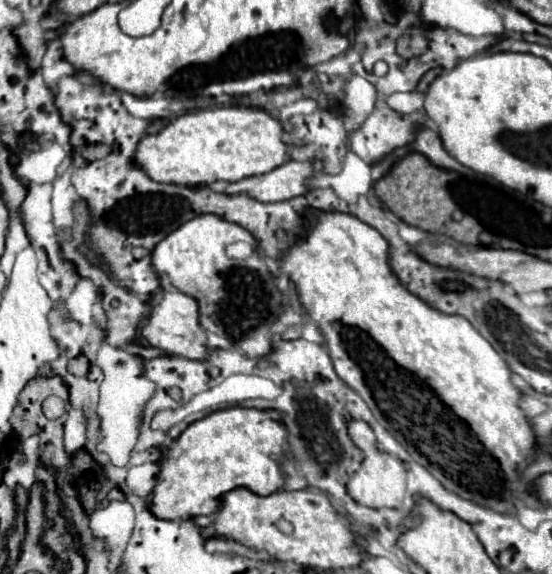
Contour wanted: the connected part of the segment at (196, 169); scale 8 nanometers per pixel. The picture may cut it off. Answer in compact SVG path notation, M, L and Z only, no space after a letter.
M216 107L200 109L190 115L182 115L170 121L160 133L146 135L136 151L136 163L148 173L150 179L160 183L178 183L178 185L208 185L214 181L240 181L244 177L264 175L280 167L290 159L288 145L282 139L284 125L278 117L272 117L264 109L250 107Z

